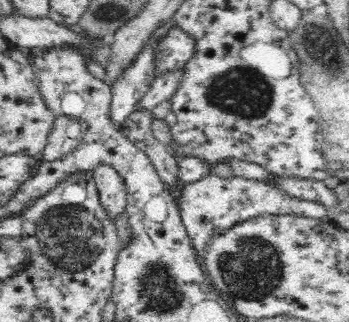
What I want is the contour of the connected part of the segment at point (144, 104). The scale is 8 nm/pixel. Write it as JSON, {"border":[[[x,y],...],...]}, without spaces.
{"border":[[[184,68],[158,75],[146,94],[143,94],[143,97],[138,101],[135,110],[152,110],[160,102],[169,100],[179,87],[183,74]]]}

